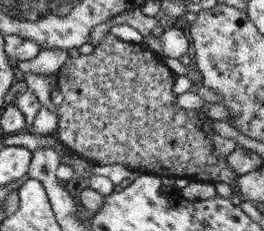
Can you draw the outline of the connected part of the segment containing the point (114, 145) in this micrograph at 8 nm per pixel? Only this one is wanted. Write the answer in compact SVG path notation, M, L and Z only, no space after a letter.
M108 32L103 39L94 47L94 50L90 54L83 54L79 58L67 58L61 71L58 75L58 89L63 94L63 104L57 107L58 126L55 129L55 135L65 146L69 146L72 151L83 157L94 159L98 165L115 165L115 163L121 163L129 169L137 171L139 174L153 174L159 178L162 177L189 177L195 182L211 182L221 181L221 183L228 183L232 187L232 191L240 196L239 188L237 187L237 177L240 175L229 166L227 163L228 156L219 157L213 154L215 149L213 143L209 137L205 137L205 131L201 129L201 121L199 121L199 113L197 110L181 109L177 105L177 94L173 92L173 83L176 75L167 67L160 55L150 49L145 43L134 44L132 42L123 43L120 38Z

